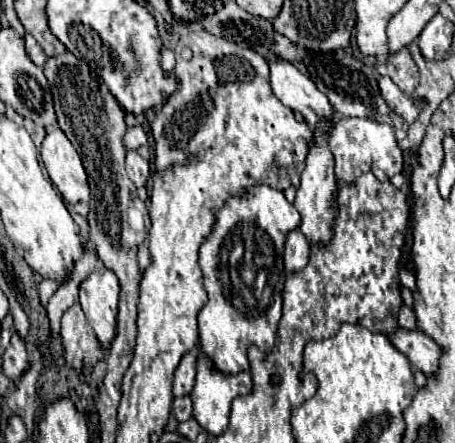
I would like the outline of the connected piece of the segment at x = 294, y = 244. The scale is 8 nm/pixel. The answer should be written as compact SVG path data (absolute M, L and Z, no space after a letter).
M300 229L290 231L286 239L286 251L284 251L286 273L302 271L308 263L308 257L310 257L310 243L302 235L302 231Z

